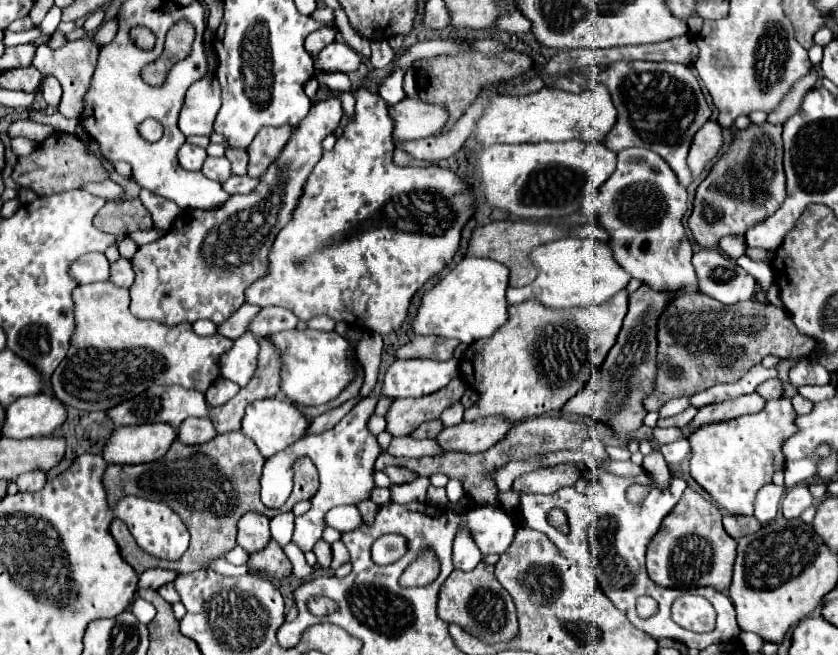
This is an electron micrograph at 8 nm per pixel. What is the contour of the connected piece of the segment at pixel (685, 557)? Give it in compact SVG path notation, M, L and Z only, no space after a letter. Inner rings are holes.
M692 488L684 490L676 510L672 510L656 536L648 544L646 568L652 582L664 588L696 588L712 586L716 590L728 590L732 582L732 566L736 558L736 542L722 528L722 510L704 500Z

